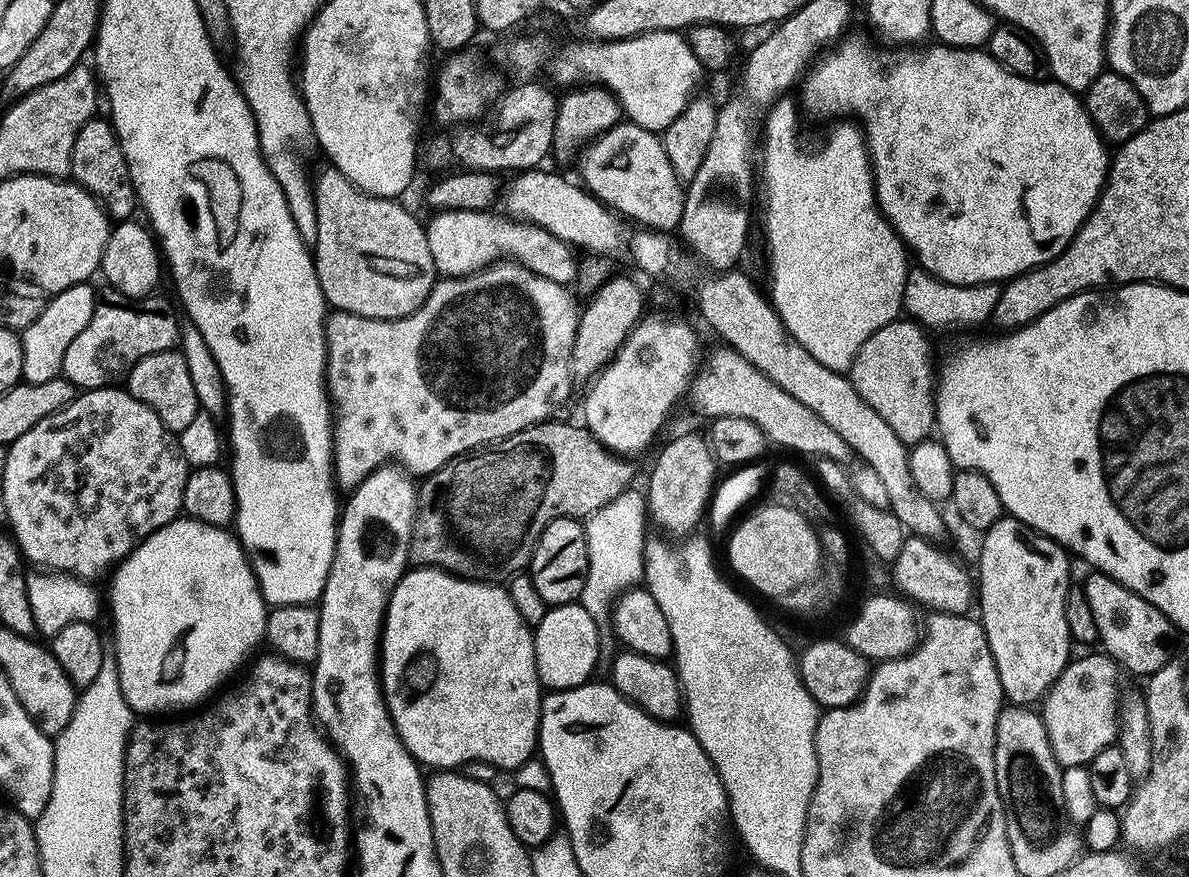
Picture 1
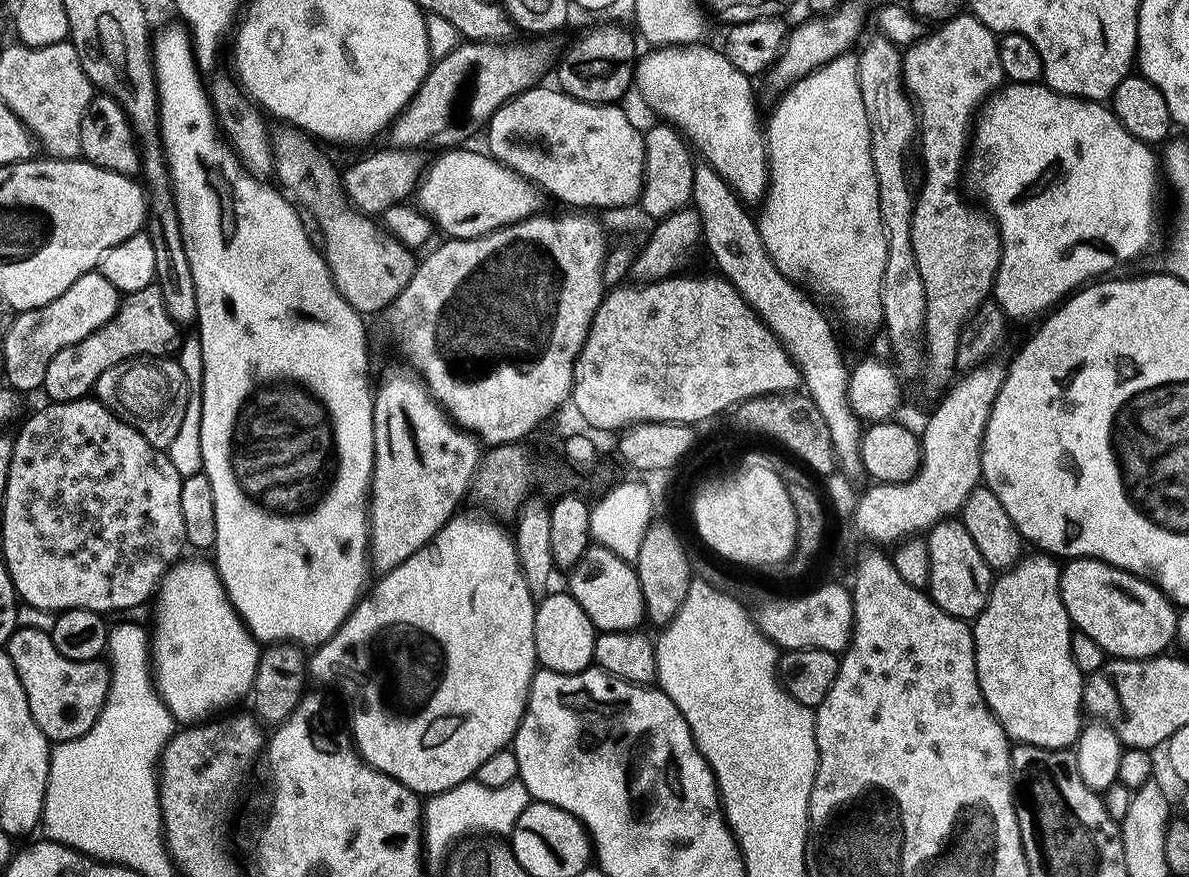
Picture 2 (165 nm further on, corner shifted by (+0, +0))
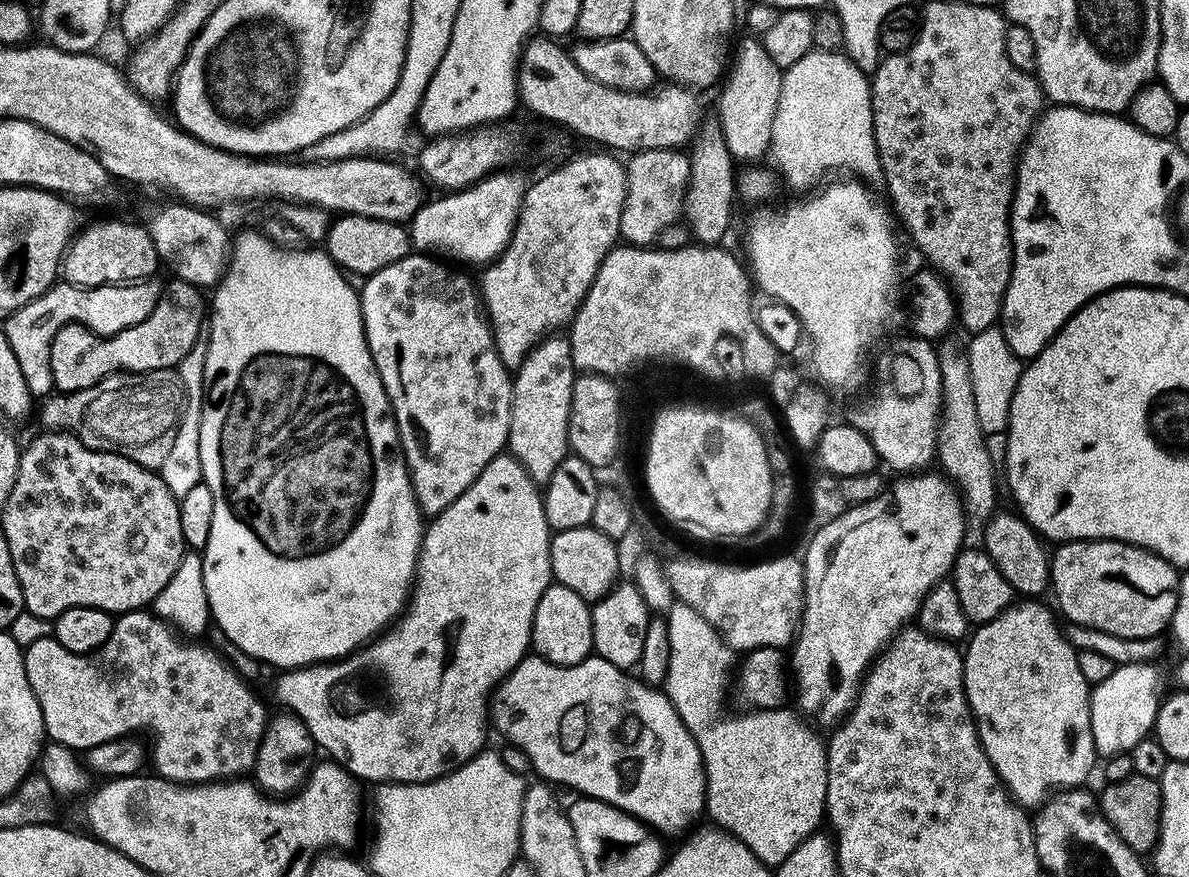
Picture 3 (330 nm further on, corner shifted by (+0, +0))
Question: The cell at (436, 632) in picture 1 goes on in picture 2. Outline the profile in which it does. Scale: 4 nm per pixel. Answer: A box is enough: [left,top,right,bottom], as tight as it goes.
[306,516,538,798]

